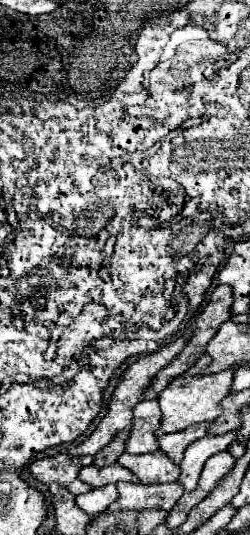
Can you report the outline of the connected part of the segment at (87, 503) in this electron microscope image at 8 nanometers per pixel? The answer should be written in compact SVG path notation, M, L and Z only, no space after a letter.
M105 485L105 487L99 487L99 489L91 489L85 495L77 495L75 503L87 515L95 515L99 511L105 511L115 499L117 499L117 487L115 485Z

